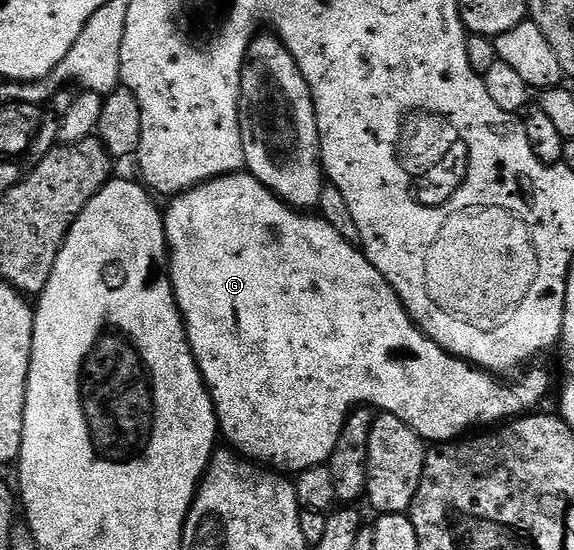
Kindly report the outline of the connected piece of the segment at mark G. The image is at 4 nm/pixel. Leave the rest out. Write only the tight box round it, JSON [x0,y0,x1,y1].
[163,170,551,473]

